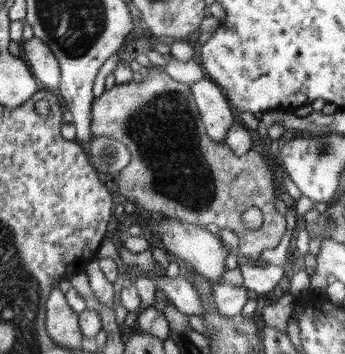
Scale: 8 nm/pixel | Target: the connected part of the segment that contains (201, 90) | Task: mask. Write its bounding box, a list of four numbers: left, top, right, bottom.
[189,76,237,142]

